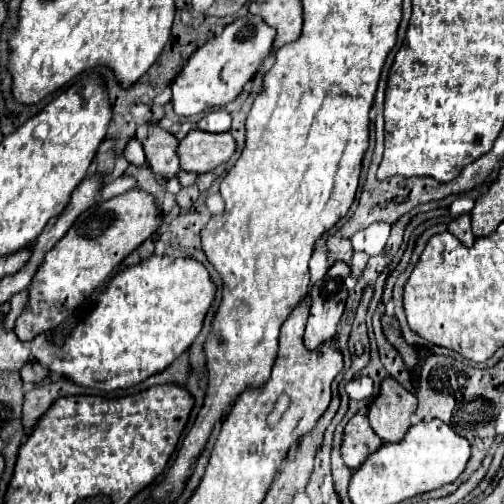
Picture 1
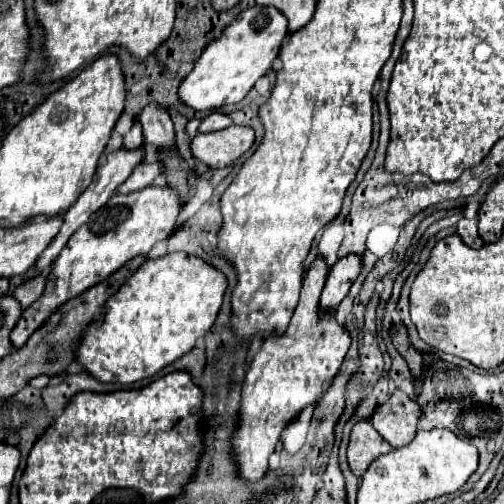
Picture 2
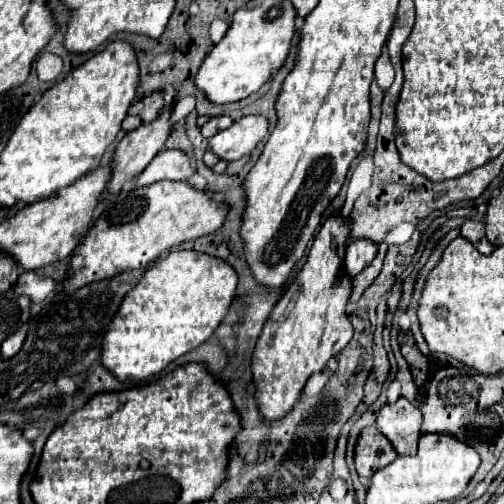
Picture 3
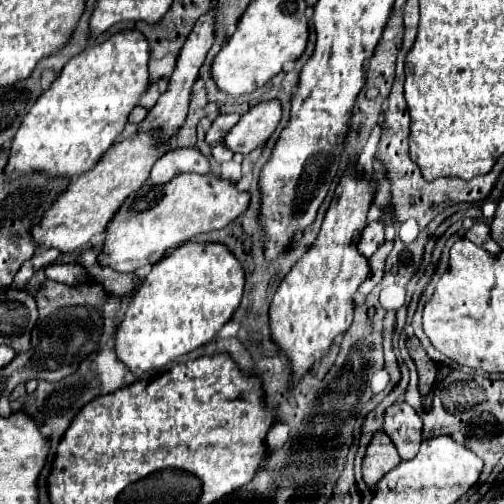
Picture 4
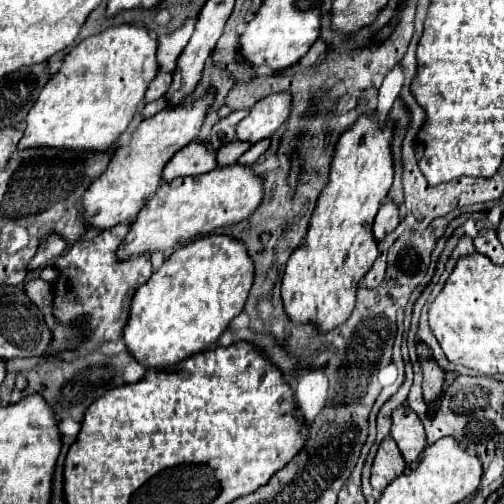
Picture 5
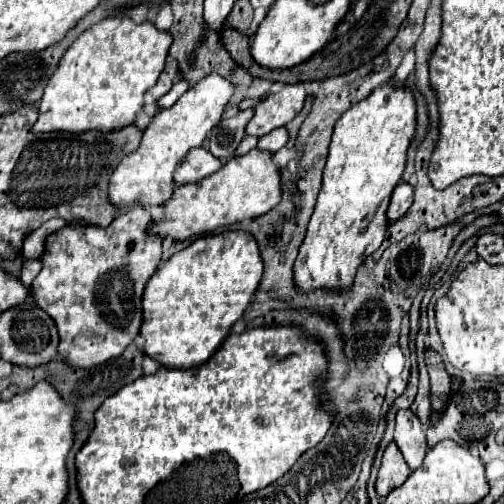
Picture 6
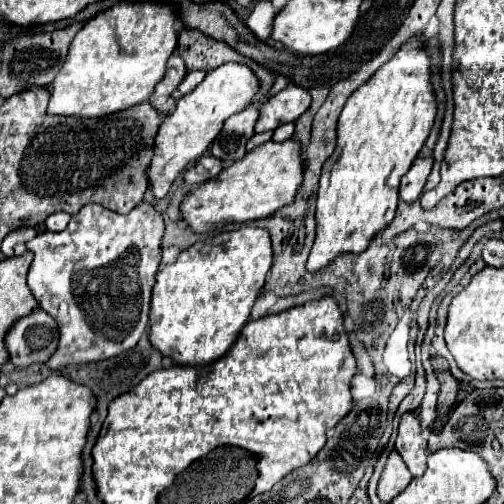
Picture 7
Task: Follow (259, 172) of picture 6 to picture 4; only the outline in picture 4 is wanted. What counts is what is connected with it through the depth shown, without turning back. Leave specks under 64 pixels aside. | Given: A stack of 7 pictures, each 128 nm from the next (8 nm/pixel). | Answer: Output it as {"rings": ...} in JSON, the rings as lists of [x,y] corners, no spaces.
{"rings":[[[180,174],[162,186],[144,184],[138,192],[128,196],[108,224],[100,264],[118,272],[134,272],[144,264],[156,264],[170,248],[188,242],[196,234],[228,226],[248,206],[248,192],[238,192],[232,180],[224,180],[214,174]]]}

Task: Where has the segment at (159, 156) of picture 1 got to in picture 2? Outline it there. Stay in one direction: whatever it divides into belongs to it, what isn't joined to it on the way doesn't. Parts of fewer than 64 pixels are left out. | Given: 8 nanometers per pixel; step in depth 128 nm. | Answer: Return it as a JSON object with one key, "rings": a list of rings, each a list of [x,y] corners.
{"rings":[[[150,102],[138,114],[138,122],[144,130],[144,144],[154,144],[158,148],[170,148],[174,144],[174,126],[166,108]]]}

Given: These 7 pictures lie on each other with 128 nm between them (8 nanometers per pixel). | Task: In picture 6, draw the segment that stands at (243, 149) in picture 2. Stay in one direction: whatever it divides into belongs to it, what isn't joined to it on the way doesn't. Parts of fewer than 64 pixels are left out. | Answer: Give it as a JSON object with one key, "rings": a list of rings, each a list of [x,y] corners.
{"rings":[[[304,84],[282,86],[278,92],[272,92],[254,108],[254,118],[246,126],[246,134],[260,138],[272,132],[274,128],[286,126],[302,110],[304,100],[306,100]]]}

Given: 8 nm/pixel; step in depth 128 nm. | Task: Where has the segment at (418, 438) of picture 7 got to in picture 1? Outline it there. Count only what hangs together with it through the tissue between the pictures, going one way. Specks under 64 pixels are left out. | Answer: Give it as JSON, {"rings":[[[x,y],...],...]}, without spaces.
{"rings":[[[394,378],[382,382],[380,394],[370,404],[370,426],[384,442],[400,442],[408,428],[410,416],[416,412],[416,398],[404,390]]]}

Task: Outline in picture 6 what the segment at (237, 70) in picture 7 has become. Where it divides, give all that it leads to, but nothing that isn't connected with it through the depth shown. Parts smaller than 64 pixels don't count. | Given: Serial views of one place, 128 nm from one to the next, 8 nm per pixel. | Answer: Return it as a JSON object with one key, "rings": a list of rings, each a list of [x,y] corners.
{"rings":[[[212,74],[200,80],[198,84],[194,84],[190,90],[186,90],[172,108],[160,110],[158,116],[154,116],[148,128],[144,130],[140,148],[124,156],[118,168],[114,170],[108,188],[110,202],[116,204],[118,208],[130,204],[142,204],[142,206],[164,204],[172,196],[176,168],[184,162],[184,156],[190,150],[202,146],[210,130],[222,120],[222,114],[230,104],[234,90],[236,84],[230,84],[230,80]]]}

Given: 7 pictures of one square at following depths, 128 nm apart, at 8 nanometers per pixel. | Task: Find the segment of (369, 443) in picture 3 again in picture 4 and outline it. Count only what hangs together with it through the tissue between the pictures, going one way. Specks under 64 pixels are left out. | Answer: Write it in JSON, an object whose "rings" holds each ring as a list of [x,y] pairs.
{"rings":[[[378,432],[366,452],[364,464],[362,464],[362,474],[364,474],[364,482],[374,488],[376,480],[380,480],[380,476],[388,474],[392,468],[396,468],[396,464],[400,464],[402,458],[396,452],[396,446],[392,444],[390,436],[386,432]]]}

